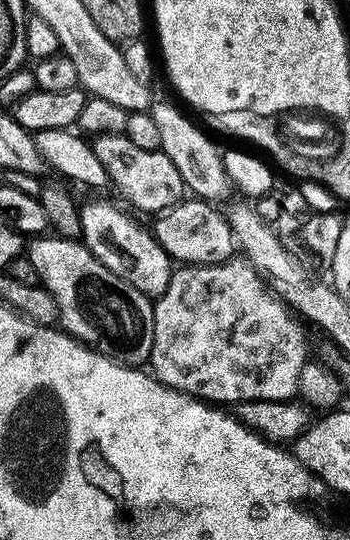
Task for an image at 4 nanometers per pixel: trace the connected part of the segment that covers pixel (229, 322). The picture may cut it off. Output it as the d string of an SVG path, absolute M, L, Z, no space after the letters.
M232 256L223 262L203 265L183 264L172 269L168 287L153 302L153 352L149 370L169 388L212 404L292 400L299 393L301 368L309 360L306 328L295 310L273 292L247 257Z

